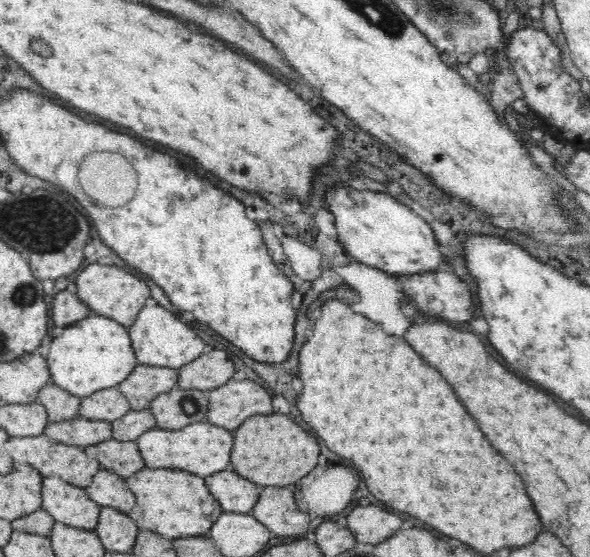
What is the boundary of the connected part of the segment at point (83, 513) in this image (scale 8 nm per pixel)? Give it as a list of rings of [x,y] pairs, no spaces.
[[[43,477],[40,486],[41,508],[55,521],[92,531],[96,528],[101,506],[80,487],[60,477]]]

